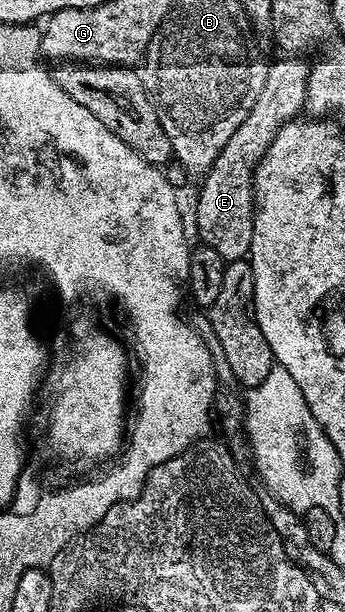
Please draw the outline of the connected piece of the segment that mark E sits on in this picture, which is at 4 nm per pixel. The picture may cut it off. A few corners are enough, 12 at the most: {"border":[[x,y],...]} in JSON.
{"border":[[311,65],[266,66],[257,103],[202,178],[198,240],[251,252],[255,169],[304,112]]}

